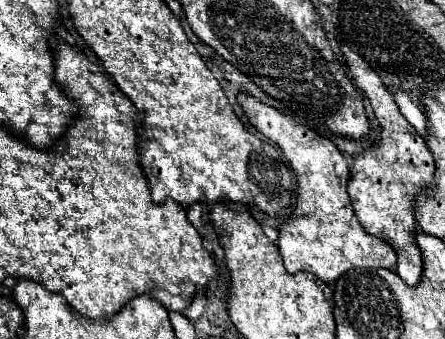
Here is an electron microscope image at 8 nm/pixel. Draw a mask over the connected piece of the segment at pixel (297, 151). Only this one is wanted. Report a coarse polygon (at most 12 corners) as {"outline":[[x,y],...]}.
{"outline":[[258,101],[238,103],[296,173],[278,231],[290,273],[326,283],[356,267],[396,269],[346,193],[330,139]]}

